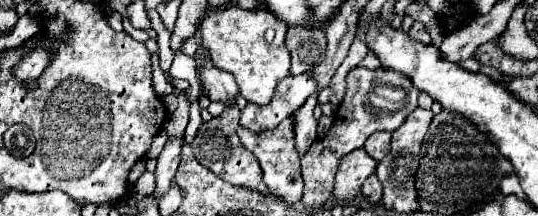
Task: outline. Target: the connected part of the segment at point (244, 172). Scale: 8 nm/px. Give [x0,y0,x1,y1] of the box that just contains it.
[192,108,268,194]

